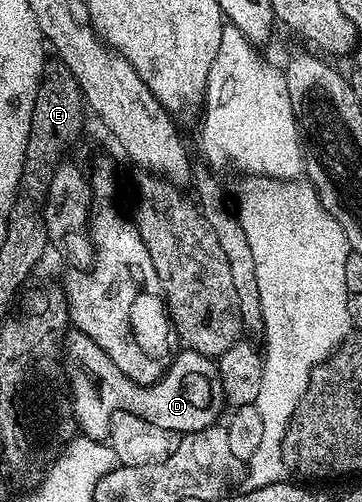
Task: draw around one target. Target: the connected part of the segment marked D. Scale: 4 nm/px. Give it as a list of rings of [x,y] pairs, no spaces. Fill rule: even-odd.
[[[78,330],[68,331],[61,363],[78,431],[90,440],[106,441],[109,422],[113,422],[113,414],[121,410],[129,410],[129,414],[137,414],[137,418],[145,418],[145,422],[153,422],[153,426],[180,434],[216,427],[220,423],[219,415],[225,409],[217,363],[200,352],[183,350],[180,353],[172,359],[167,373],[157,383],[135,384],[128,376],[121,374],[113,358],[109,358],[109,354],[105,354],[93,338]]]

